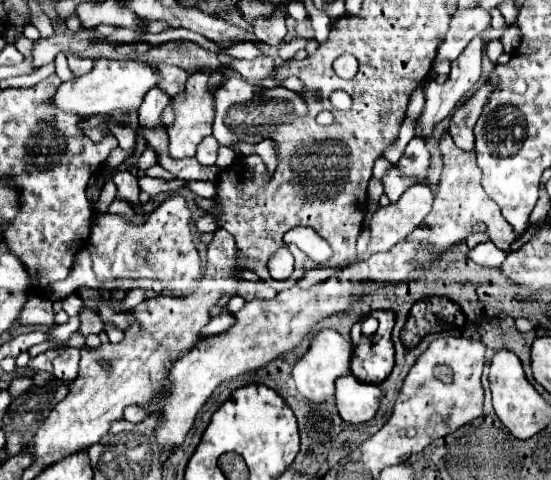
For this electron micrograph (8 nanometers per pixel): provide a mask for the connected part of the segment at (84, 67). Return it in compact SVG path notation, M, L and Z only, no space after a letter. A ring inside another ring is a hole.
M67 53L66 58L74 75L74 79L90 72L94 66L94 62L91 59L79 56L74 53Z

